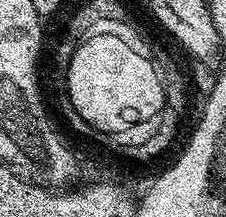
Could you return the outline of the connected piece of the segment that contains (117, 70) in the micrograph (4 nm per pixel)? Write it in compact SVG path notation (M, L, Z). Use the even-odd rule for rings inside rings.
M97 37L89 45L76 46L69 69L63 74L69 88L71 109L98 133L127 132L136 125L158 116L166 108L163 77L153 77L157 69L149 69L133 49L125 49L113 37Z

